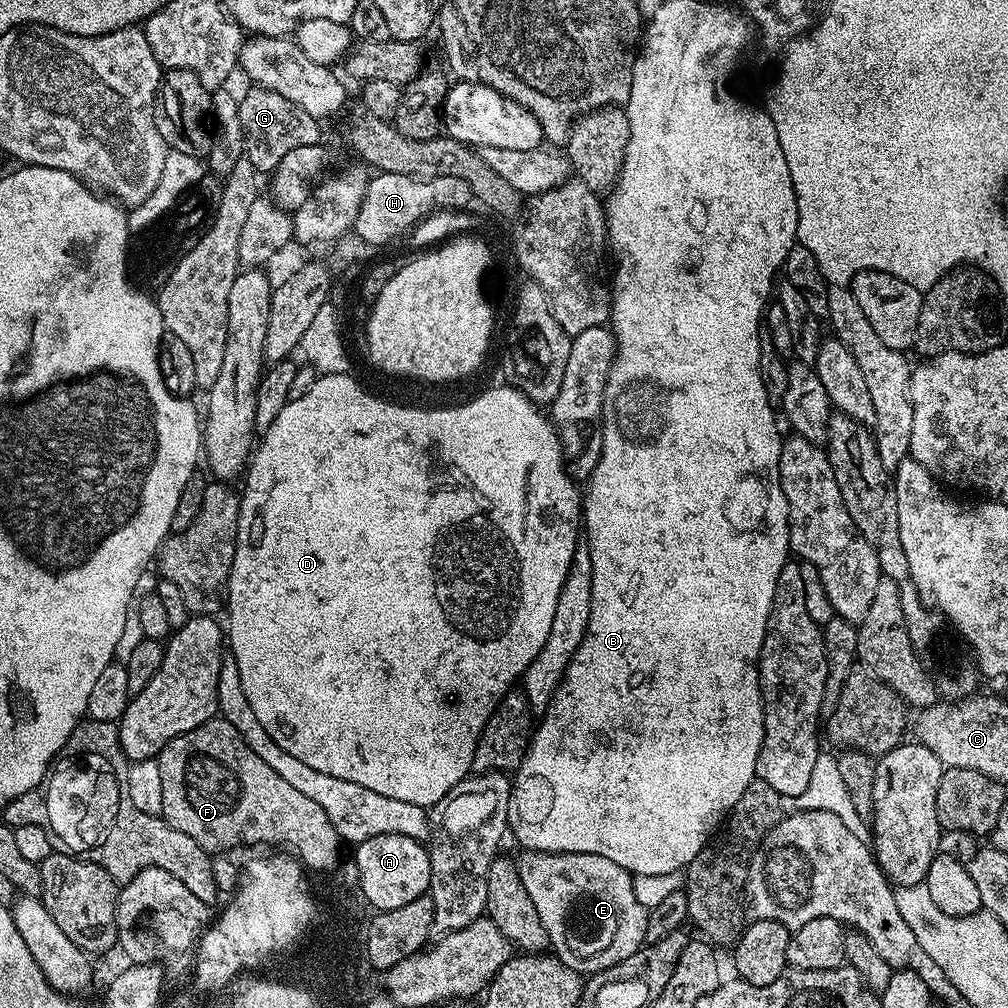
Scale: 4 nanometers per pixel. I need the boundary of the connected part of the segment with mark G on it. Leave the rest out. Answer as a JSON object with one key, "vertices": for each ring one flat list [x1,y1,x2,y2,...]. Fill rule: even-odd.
{"vertices":[[259,86,249,87,245,96,239,97,240,121,244,135,244,154,247,160,256,167,261,174,270,174,290,154,290,150,298,150,298,146,314,146,321,143,321,121,306,114,302,106,294,106,282,94,274,94,274,90]]}

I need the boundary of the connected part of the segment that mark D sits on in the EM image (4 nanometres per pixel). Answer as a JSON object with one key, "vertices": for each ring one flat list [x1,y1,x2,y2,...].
{"vertices":[[338,373,338,374,330,374,330,375,329,375,329,376,325,376,325,375,317,375,317,376,316,376,316,377,315,377,315,379,313,379,313,381,312,381,312,385,310,385,310,390,309,390,309,391,307,391,307,393,306,393,306,394,302,394,302,398,301,398,301,399,295,399,295,400,293,400,293,401,290,401,290,402,288,402,288,404,287,404,287,405,286,405,286,406,282,406,282,410,281,410,281,412,280,412,280,413,279,413,279,414,278,414,278,418,274,418,274,422,270,422,270,426,269,426,269,427,268,427,268,429,266,429,266,431,264,431,264,432,263,432,263,434,262,434,262,435,261,435,261,436,260,436,260,437,259,437,259,440,258,440,258,443,257,443,257,444,256,444,256,445,255,445,255,448,254,448,254,451,253,451,253,453,252,453,252,455,251,455,251,457,250,457,250,459,249,459,249,461,248,461,248,463,247,463,247,465,246,465,246,475,245,475,245,476,244,476,244,477,243,477,243,480,244,480,244,479,245,479,245,480,244,480,244,488,243,488,243,487,242,487,242,491,241,491,241,492,240,492,240,513,239,513,239,514,238,514,238,538,237,538,237,539,236,539,236,549,235,549,235,550,234,550,234,562,233,562,233,563,232,563,232,569,231,569,231,570,230,570,230,578,229,578,229,579,228,579,228,590,227,590,227,593,226,593,226,613,227,613,227,612,228,612,228,624,227,624,227,620,226,620,226,644,227,644,227,647,228,647,228,648,229,648,229,649,230,649,230,654,231,654,231,655,232,655,232,657,233,657,233,658,234,658,234,662,235,662,235,663,236,663,236,665,237,665,237,666,238,666,238,678,242,678,242,690,246,690,246,699,248,699,248,701,250,701,250,707,251,707,251,708,253,708,253,709,254,709,254,718,258,718,258,722,262,722,262,727,264,727,264,728,265,728,265,730,266,730,266,734,270,734,270,738,274,738,274,742,278,742,278,746,282,746,282,750,286,750,286,754,294,754,294,758,298,758,298,759,299,759,299,760,301,760,301,762,306,762,306,766,310,766,310,767,312,767,312,768,313,768,313,769,314,769,314,770,319,770,319,772,321,772,321,774,330,774,330,775,332,775,332,776,333,776,333,777,334,777,334,778,346,778,346,782,358,782,358,786,366,786,366,790,375,790,375,791,376,791,376,793,378,793,378,794,383,794,383,796,385,796,385,798,398,798,398,799,399,799,399,801,401,801,401,802,414,802,414,806,418,806,418,807,419,807,419,808,423,808,423,809,425,809,425,810,430,810,430,809,431,809,431,808,432,808,432,807,433,807,433,806,435,806,435,804,437,804,437,803,438,803,438,801,440,801,440,800,441,800,441,799,442,799,442,798,446,798,446,794,450,794,450,790,454,790,454,786,458,786,458,782,462,782,462,781,463,781,463,780,465,780,465,779,466,779,466,778,467,778,467,776,469,776,469,774,470,774,470,773,471,773,471,772,472,772,472,763,473,763,473,762,474,762,474,754,475,754,475,753,476,753,476,743,477,743,477,742,478,742,478,738,479,738,479,737,480,737,480,735,481,735,481,734,482,734,482,730,483,730,483,729,484,729,484,727,485,727,485,726,486,726,486,722,487,722,487,721,488,721,488,719,489,719,489,718,491,718,491,716,492,716,492,715,493,715,493,714,494,714,494,710,495,710,495,709,496,709,496,707,497,707,497,706,499,706,499,705,500,705,500,700,501,700,501,698,503,698,503,696,505,696,505,694,507,694,507,693,508,693,508,692,511,692,511,691,513,691,513,688,514,688,514,685,515,685,515,684,512,684,512,683,514,683,514,682,515,682,515,680,516,680,516,683,517,683,517,681,519,681,519,680,520,680,520,679,521,679,521,677,523,677,523,674,524,674,524,672,525,672,525,670,527,670,527,668,528,668,528,667,529,667,529,666,530,666,530,662,534,662,534,661,535,661,535,660,536,660,536,659,537,659,537,658,538,658,538,654,539,654,539,653,540,653,540,651,541,651,541,650,542,650,542,646,546,646,546,638,550,638,550,626,554,626,554,609,555,609,555,608,557,608,557,606,558,606,558,594,562,594,562,582,566,582,566,578,567,578,567,577,568,577,568,571,569,571,569,570,570,570,570,566,571,566,571,565,572,565,572,559,573,559,573,558,574,558,574,550,575,550,575,549,576,549,576,545,577,545,577,544,579,544,579,543,581,543,581,540,582,540,582,488,581,488,581,485,580,485,580,484,579,484,579,483,577,483,577,481,575,481,575,480,573,480,573,479,572,479,572,477,571,477,571,476,569,476,569,474,568,474,568,470,567,470,567,467,566,467,566,461,565,461,565,459,564,459,564,451,563,451,563,450,562,450,562,446,561,446,561,445,560,445,560,439,559,439,559,438,558,438,558,434,557,434,557,433,556,433,556,430,555,430,555,428,553,428,553,427,552,427,552,421,551,421,551,419,549,419,549,417,548,417,548,416,547,416,547,415,545,415,545,413,544,413,544,416,543,416,543,414,542,414,542,413,540,413,540,412,543,412,543,411,541,411,541,409,540,409,540,408,539,408,539,407,537,407,537,405,535,405,535,404,533,404,533,403,532,403,532,401,531,401,531,400,529,400,529,399,528,399,528,397,527,397,527,396,524,396,524,395,523,395,523,394,521,394,521,392,519,392,519,390,517,390,517,389,516,389,516,388,514,388,514,387,511,387,511,386,505,386,505,388,488,388,488,389,486,389,486,390,485,390,485,392,484,392,484,393,482,393,482,394,481,394,481,396,476,396,476,397,474,397,474,398,473,398,473,400,468,400,468,401,466,401,466,402,465,402,465,404,460,404,460,405,458,405,458,406,457,406,457,408,411,408,411,406,410,406,410,405,408,405,408,404,391,404,391,402,390,402,390,401,388,401,388,400,383,400,383,398,382,398,382,397,380,397,380,396,375,396,375,394,374,394,374,393,372,393,372,392,367,392,367,390,366,390,366,389,364,389,364,388,363,388,363,386,362,386,362,385,360,385,360,384,359,384,359,382,358,382,358,381,356,381,356,380,355,380,355,378,354,378,354,377,353,377,353,376,354,376,354,375,352,375,352,374,349,374,349,373]]}

